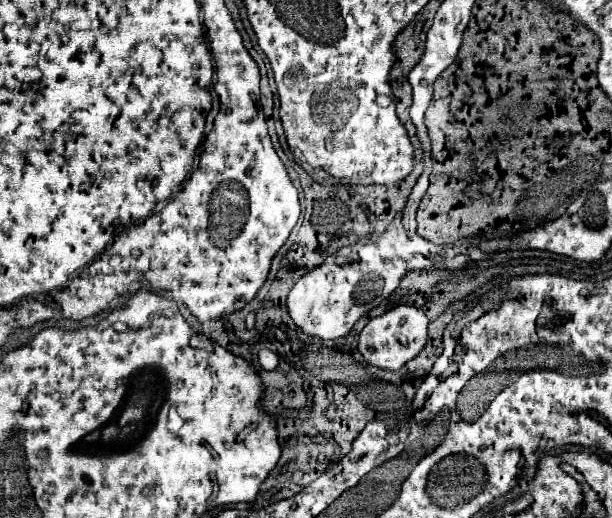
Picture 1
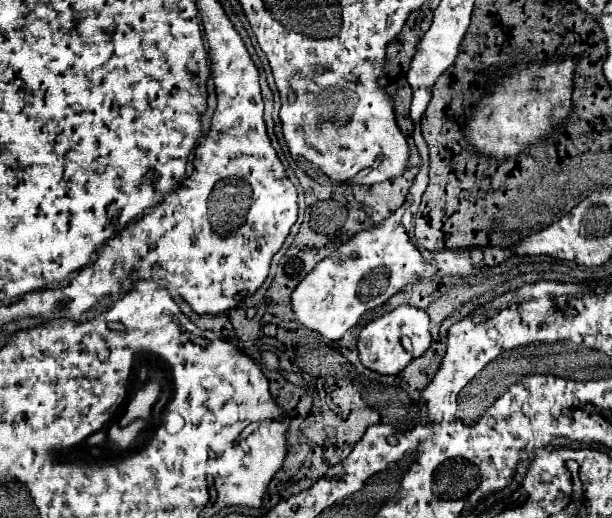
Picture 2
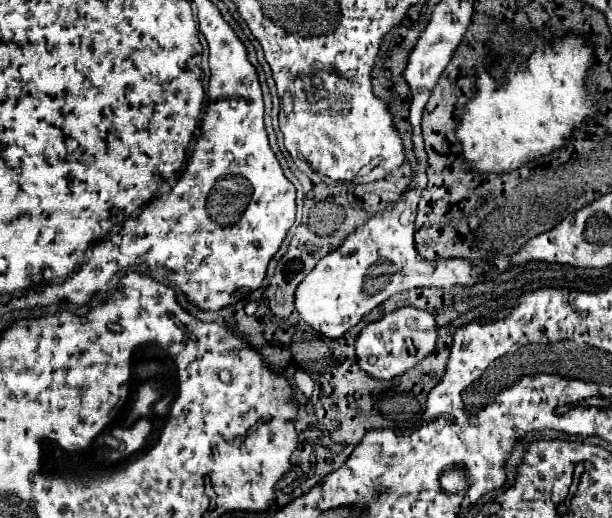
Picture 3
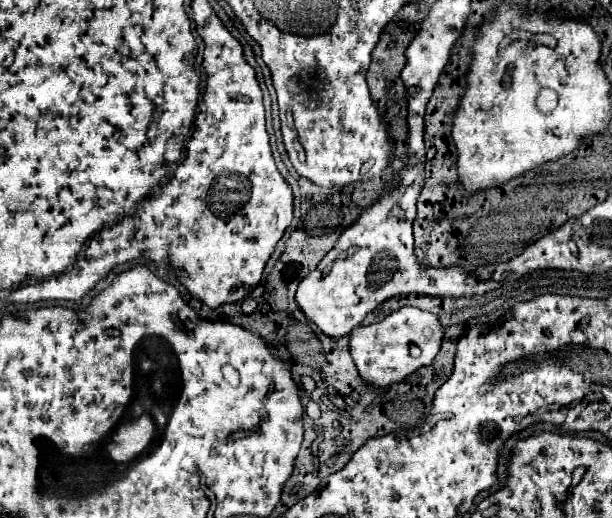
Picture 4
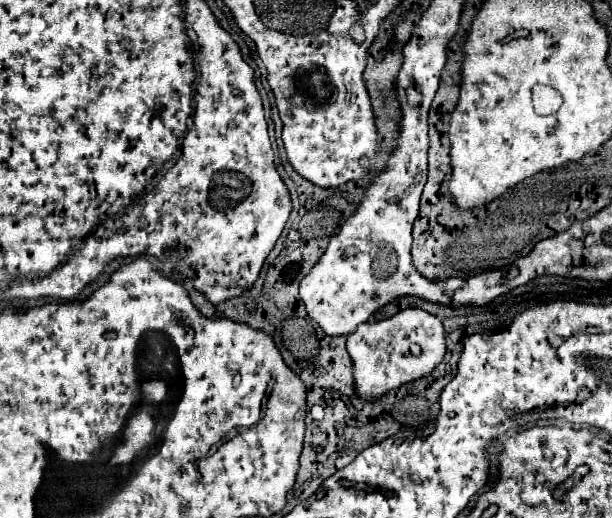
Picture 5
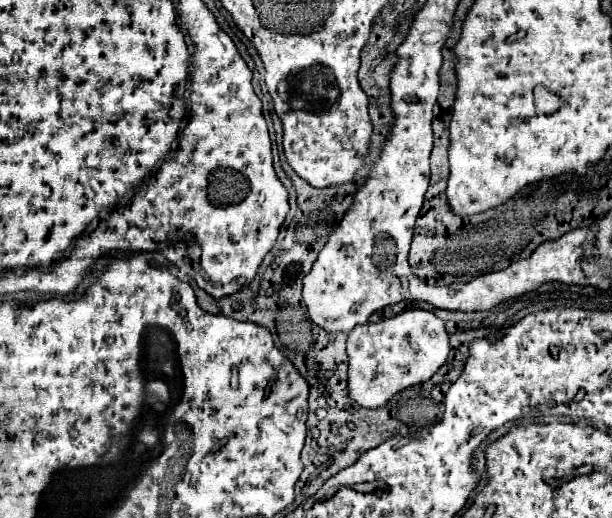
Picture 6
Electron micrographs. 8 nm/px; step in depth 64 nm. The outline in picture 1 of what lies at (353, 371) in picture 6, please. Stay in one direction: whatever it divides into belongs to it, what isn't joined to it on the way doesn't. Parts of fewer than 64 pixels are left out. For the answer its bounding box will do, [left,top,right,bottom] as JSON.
[358,304,428,370]

